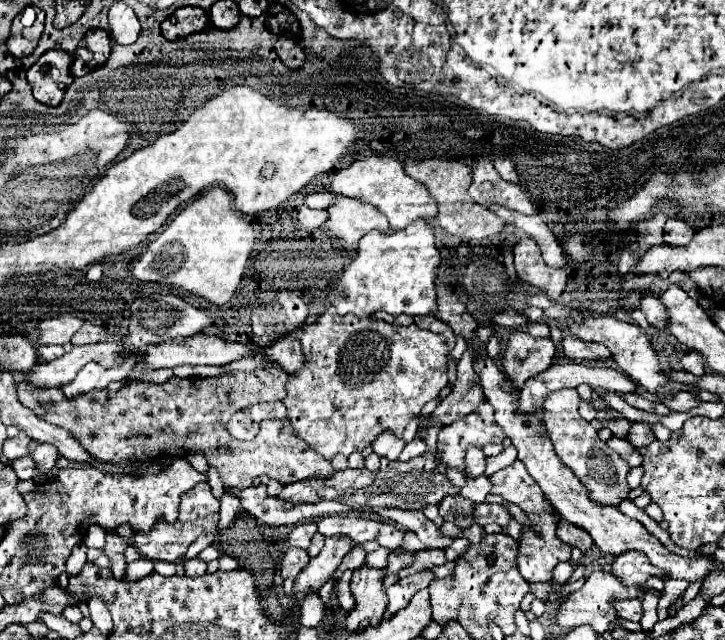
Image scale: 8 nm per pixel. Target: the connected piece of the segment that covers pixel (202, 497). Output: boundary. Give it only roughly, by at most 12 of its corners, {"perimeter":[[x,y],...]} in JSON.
{"perimeter":[[209,484],[181,496],[171,524],[135,534],[149,560],[177,562],[201,534],[217,534],[219,500]]}

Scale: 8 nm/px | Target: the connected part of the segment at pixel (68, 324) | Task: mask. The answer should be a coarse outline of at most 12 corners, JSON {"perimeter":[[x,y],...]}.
{"perimeter":[[73,314],[43,320],[39,344],[65,344],[83,326]]}

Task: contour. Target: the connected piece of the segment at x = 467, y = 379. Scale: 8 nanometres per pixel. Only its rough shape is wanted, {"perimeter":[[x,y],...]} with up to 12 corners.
{"perimeter":[[471,352],[457,364],[453,392],[433,412],[451,424],[485,400]]}

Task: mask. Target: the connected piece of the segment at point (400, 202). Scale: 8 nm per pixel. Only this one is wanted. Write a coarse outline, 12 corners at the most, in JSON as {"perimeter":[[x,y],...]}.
{"perimeter":[[389,156],[335,172],[330,191],[373,204],[393,230],[437,218],[423,184]]}

